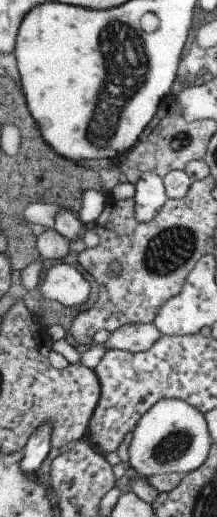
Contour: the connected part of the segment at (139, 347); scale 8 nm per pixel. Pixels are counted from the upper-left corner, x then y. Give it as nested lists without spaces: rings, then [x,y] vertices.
[[[133,323],[109,332],[109,338],[104,342],[104,346],[106,351],[117,349],[138,353],[151,348],[160,336],[154,324]]]

